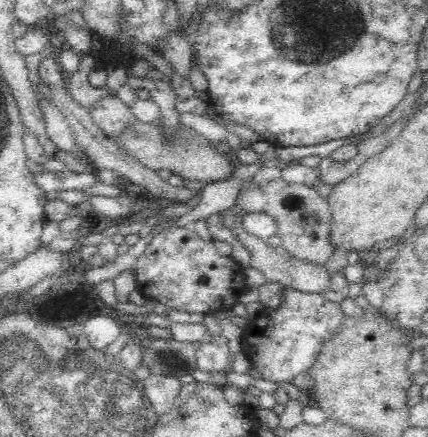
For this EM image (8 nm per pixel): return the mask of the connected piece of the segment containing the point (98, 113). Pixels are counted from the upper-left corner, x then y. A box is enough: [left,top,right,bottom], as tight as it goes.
[90,97,136,137]

